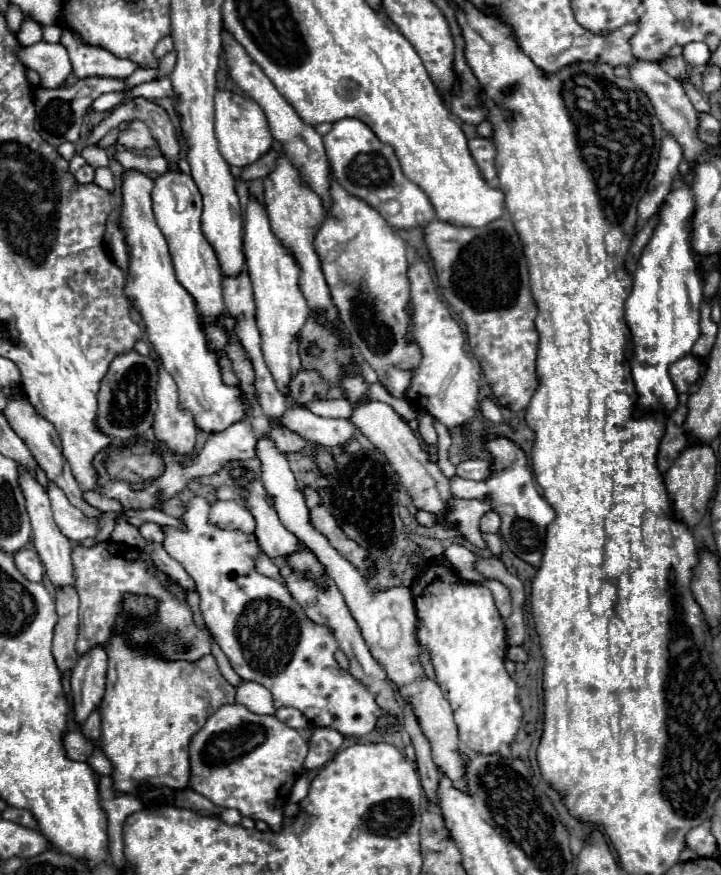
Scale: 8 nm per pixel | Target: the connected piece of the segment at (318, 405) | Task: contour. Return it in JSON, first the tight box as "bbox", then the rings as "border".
{"bbox":[300,398,356,418],"border":[[[346,398],[342,400],[328,400],[328,402],[308,402],[300,404],[302,408],[308,408],[316,416],[326,416],[326,418],[350,418],[352,410],[356,408],[356,402],[348,402]]]}

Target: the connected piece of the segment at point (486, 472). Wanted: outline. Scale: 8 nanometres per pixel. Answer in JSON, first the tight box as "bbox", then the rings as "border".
{"bbox":[456,460,492,480],"border":[[[466,460],[456,466],[456,476],[470,478],[470,480],[486,480],[492,476],[492,462],[490,460]]]}

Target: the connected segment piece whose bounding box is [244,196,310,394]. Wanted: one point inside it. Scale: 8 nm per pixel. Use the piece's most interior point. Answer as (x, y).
(281, 310)

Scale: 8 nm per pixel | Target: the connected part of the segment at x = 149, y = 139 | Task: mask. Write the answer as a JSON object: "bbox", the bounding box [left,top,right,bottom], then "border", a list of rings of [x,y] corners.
{"bbox":[118,120,156,148],"border":[[[134,120],[130,124],[128,130],[124,130],[118,138],[118,142],[126,148],[152,148],[156,146],[156,138],[150,134],[150,128],[146,126],[146,122],[140,122],[140,120]]]}

